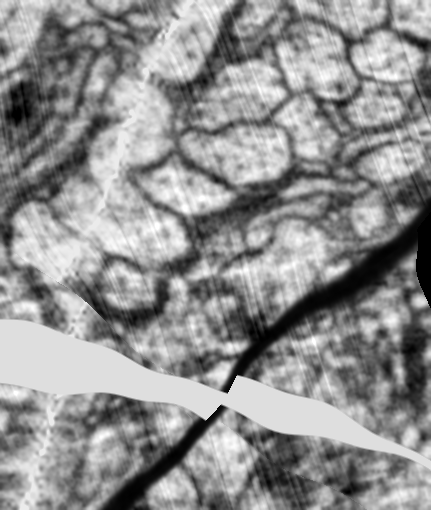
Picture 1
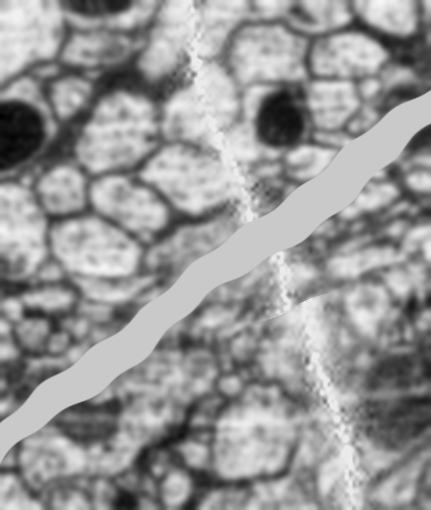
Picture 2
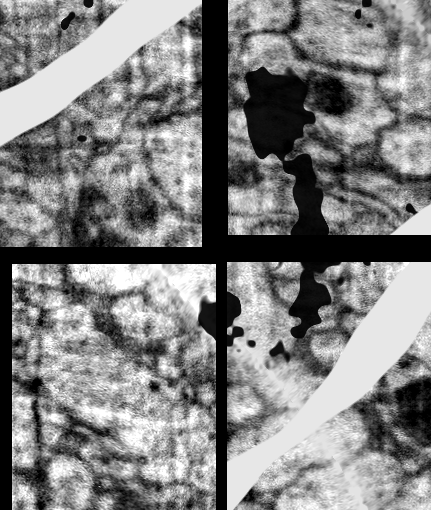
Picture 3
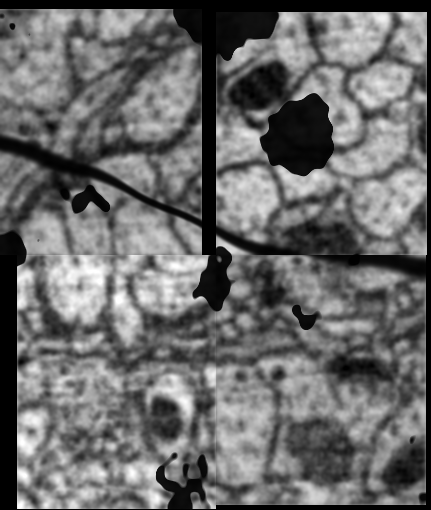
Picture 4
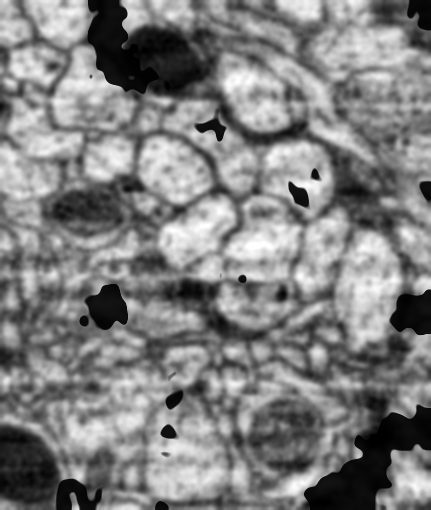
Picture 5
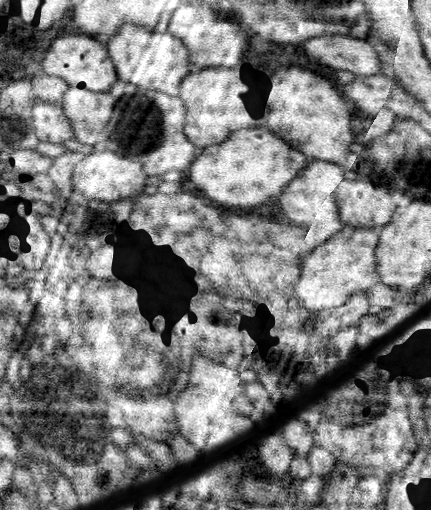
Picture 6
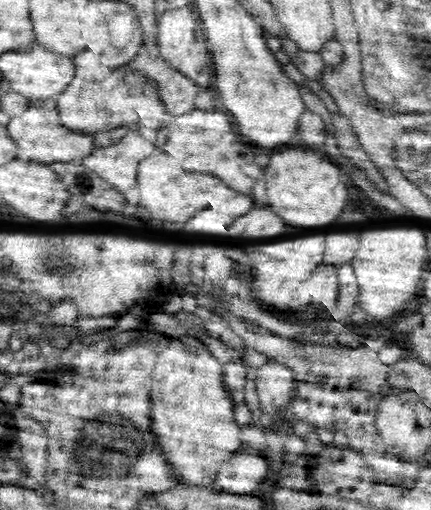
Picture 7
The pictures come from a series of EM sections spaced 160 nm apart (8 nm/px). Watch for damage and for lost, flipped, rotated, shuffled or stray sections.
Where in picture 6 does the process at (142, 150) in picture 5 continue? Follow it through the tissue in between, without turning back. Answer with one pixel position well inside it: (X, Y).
(253, 162)

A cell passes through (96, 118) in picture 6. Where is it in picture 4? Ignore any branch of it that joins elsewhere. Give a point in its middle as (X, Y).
(386, 144)

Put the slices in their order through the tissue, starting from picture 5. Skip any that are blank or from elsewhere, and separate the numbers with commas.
5, 4, 7, 1, 3, 2, 6

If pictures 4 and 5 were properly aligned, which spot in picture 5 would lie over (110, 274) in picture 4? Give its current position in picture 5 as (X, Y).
(339, 285)

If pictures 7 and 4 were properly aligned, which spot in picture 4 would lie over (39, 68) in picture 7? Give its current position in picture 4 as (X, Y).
(374, 78)

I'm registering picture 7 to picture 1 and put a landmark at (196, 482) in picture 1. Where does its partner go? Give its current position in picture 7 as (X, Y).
(229, 459)

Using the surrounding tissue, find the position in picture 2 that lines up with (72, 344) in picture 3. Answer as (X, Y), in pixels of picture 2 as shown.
(162, 360)

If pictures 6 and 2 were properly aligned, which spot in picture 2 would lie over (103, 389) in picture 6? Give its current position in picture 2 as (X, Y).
(361, 381)

